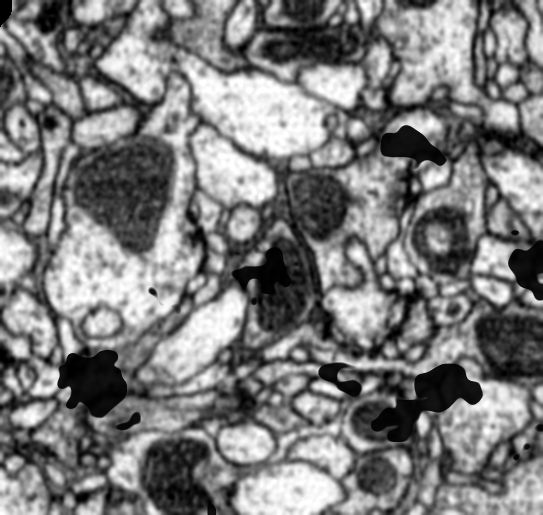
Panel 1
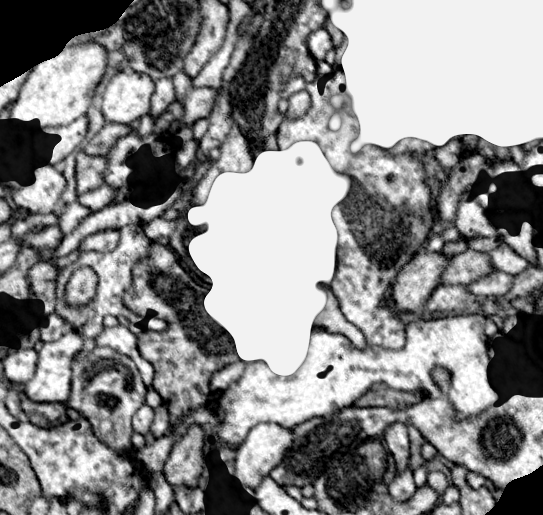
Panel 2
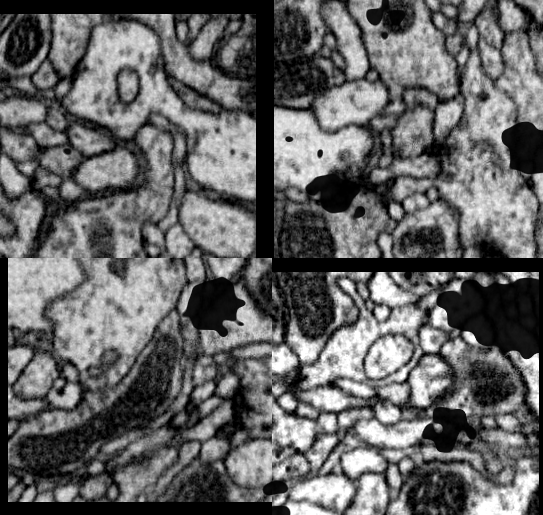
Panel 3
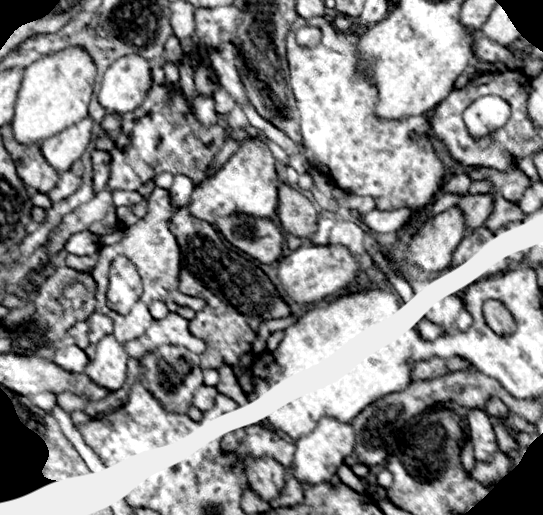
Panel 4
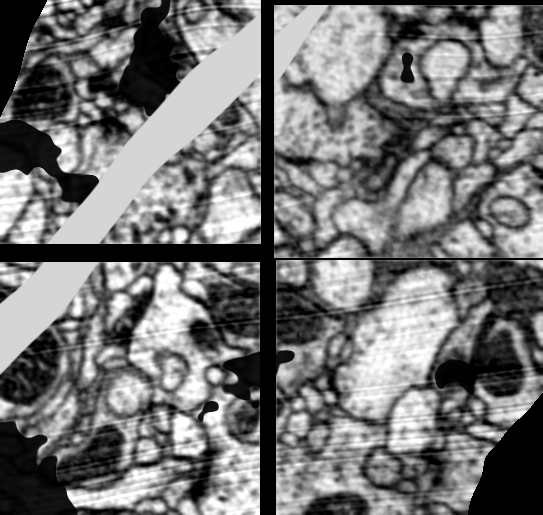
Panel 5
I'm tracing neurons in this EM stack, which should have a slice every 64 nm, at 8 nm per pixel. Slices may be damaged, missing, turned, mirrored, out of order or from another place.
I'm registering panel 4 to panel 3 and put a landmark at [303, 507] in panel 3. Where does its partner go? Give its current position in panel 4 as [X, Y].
[78, 110]

